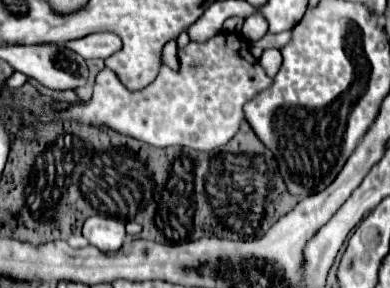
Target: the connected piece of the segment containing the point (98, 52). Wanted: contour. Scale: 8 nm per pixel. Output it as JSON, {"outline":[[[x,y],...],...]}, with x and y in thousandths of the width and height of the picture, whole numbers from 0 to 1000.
{"outline":[[[259,111],[259,118],[228,118],[203,139],[177,139],[162,160],[208,188],[218,208],[228,208],[228,201],[264,201],[269,208],[310,167],[310,139],[305,139],[305,125],[295,125],[285,111]]]}

